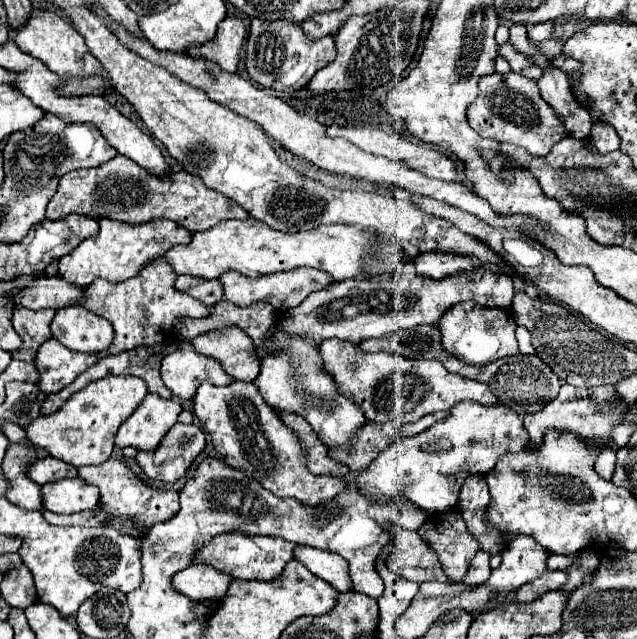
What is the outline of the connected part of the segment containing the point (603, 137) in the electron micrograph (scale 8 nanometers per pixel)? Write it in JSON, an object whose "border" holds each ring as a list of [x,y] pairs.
{"border":[[[600,120],[594,122],[594,128],[590,130],[590,140],[598,148],[598,152],[602,152],[602,154],[614,152],[620,146],[618,134],[614,132],[614,128],[610,128],[610,124],[602,124]]]}

